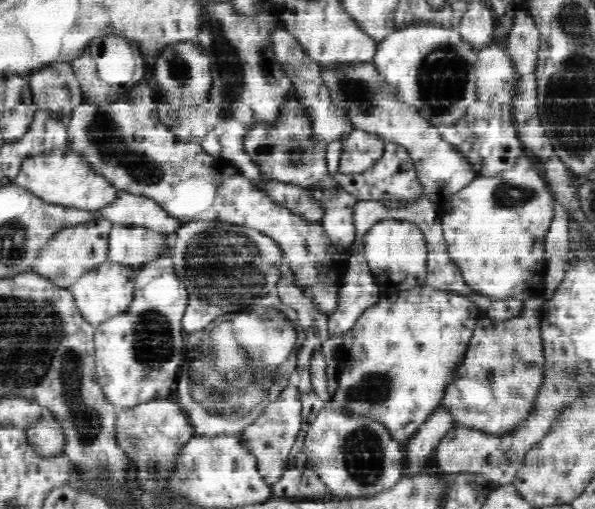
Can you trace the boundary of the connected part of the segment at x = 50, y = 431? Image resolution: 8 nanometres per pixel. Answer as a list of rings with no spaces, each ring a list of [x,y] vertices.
[[[46,410],[44,416],[38,421],[36,427],[26,429],[28,445],[40,457],[54,457],[63,455],[64,445],[66,445],[66,432],[62,428],[62,422],[58,422],[49,411]]]

